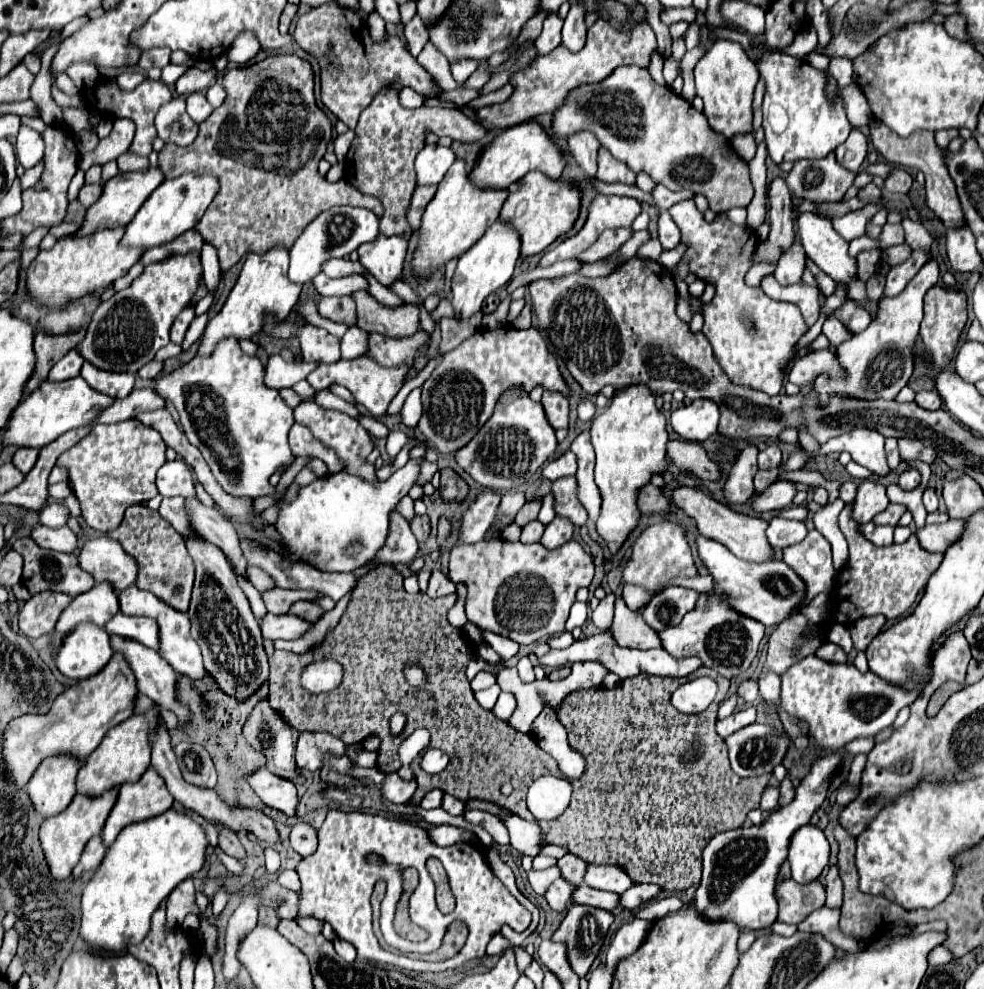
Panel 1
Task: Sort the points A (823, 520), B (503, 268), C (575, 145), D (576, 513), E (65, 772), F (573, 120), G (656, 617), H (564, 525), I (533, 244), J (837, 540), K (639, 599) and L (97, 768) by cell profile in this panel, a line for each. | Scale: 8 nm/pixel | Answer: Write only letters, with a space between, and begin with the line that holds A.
A J
B
C
D
E
F
G
H
I
K
L

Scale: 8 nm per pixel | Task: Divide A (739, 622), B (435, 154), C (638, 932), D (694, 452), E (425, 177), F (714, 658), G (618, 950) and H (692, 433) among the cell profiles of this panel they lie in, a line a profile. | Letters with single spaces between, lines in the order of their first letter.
A F
B E
C G
D
H

